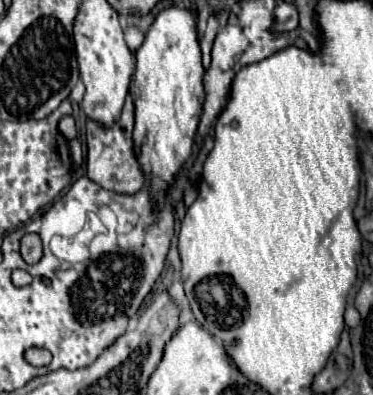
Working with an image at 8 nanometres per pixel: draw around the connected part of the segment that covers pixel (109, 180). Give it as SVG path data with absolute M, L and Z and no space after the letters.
M131 96L127 98L119 122L111 128L103 128L93 120L87 120L87 178L103 186L105 190L119 192L119 194L135 194L145 184L145 174L139 168L139 162L133 154L133 102Z

